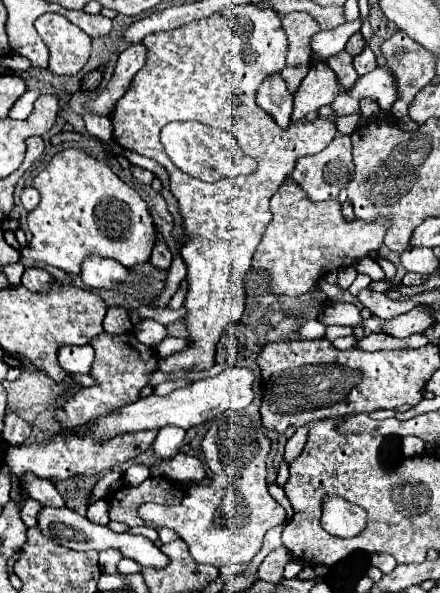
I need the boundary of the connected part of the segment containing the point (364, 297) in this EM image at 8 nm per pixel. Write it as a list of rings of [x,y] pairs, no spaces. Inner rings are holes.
[[[364,289],[358,295],[358,301],[364,307],[368,307],[380,319],[394,319],[394,317],[398,317],[398,315],[402,315],[402,313],[406,313],[406,311],[422,305],[422,303],[412,301],[412,299],[408,299],[408,301],[390,301],[382,293],[370,293],[368,289]]]

